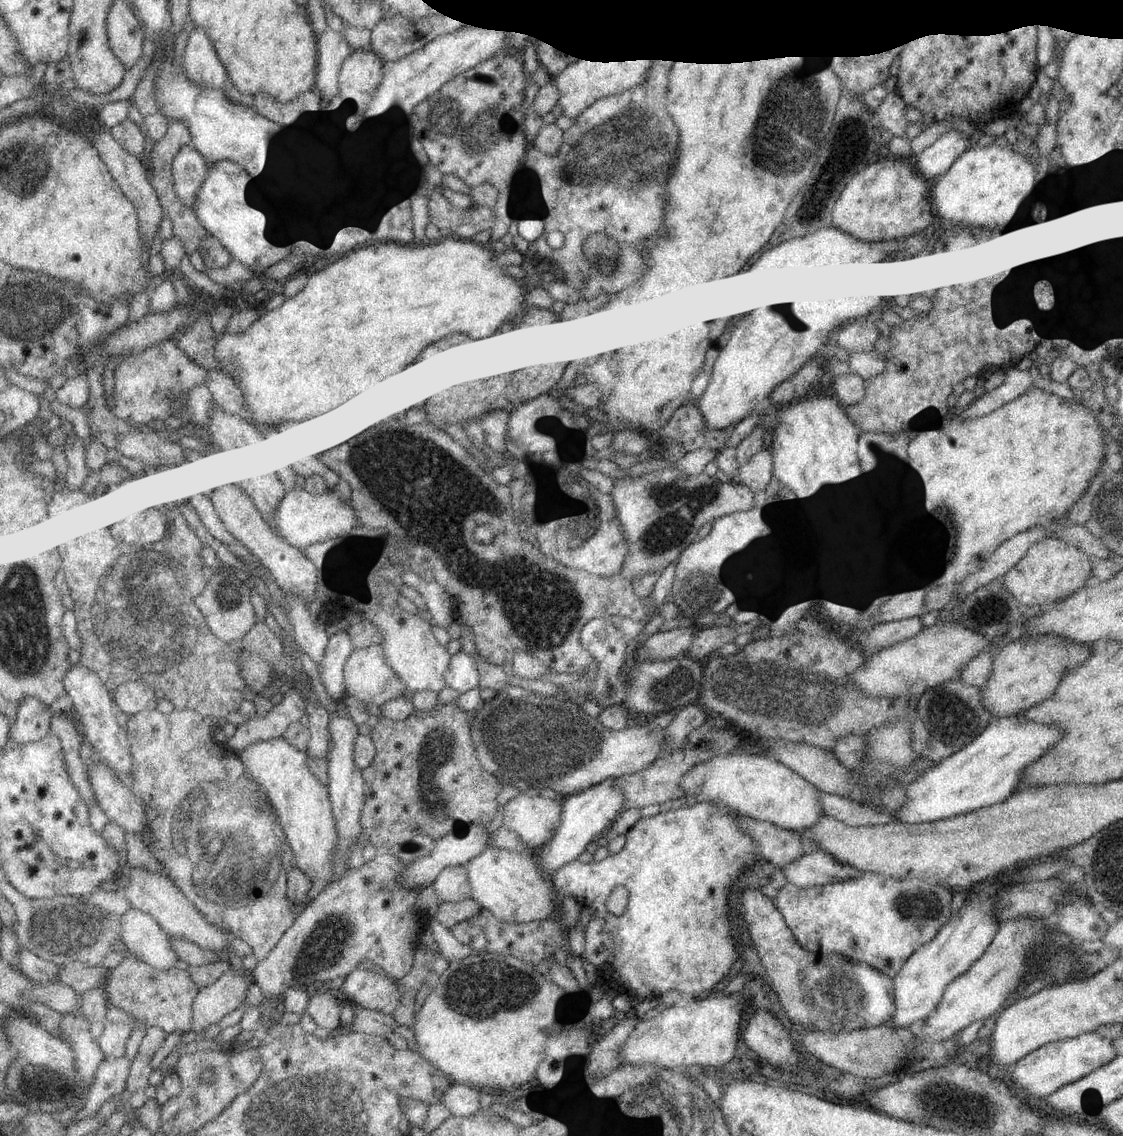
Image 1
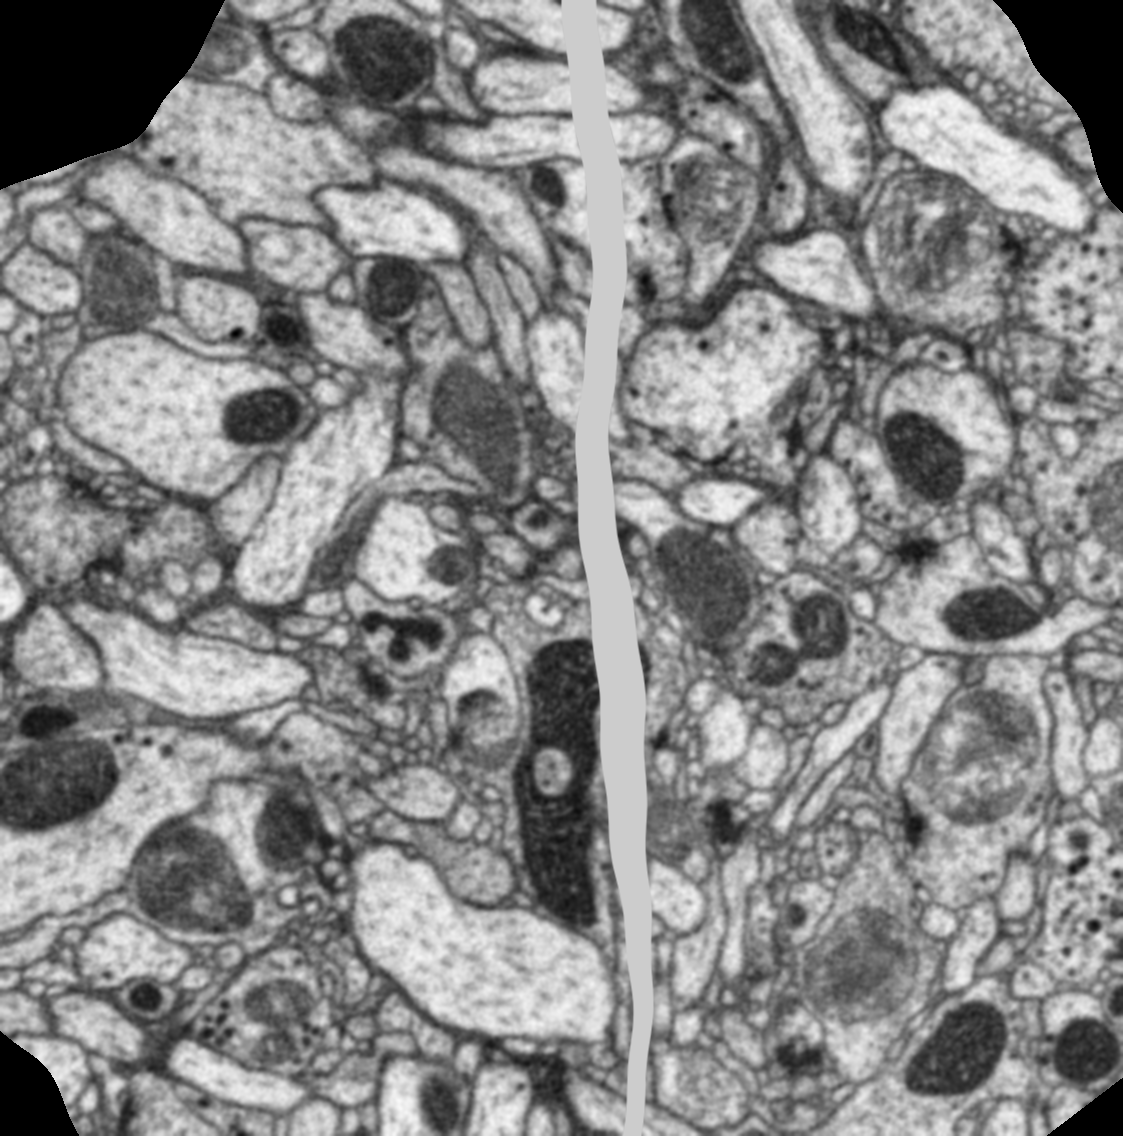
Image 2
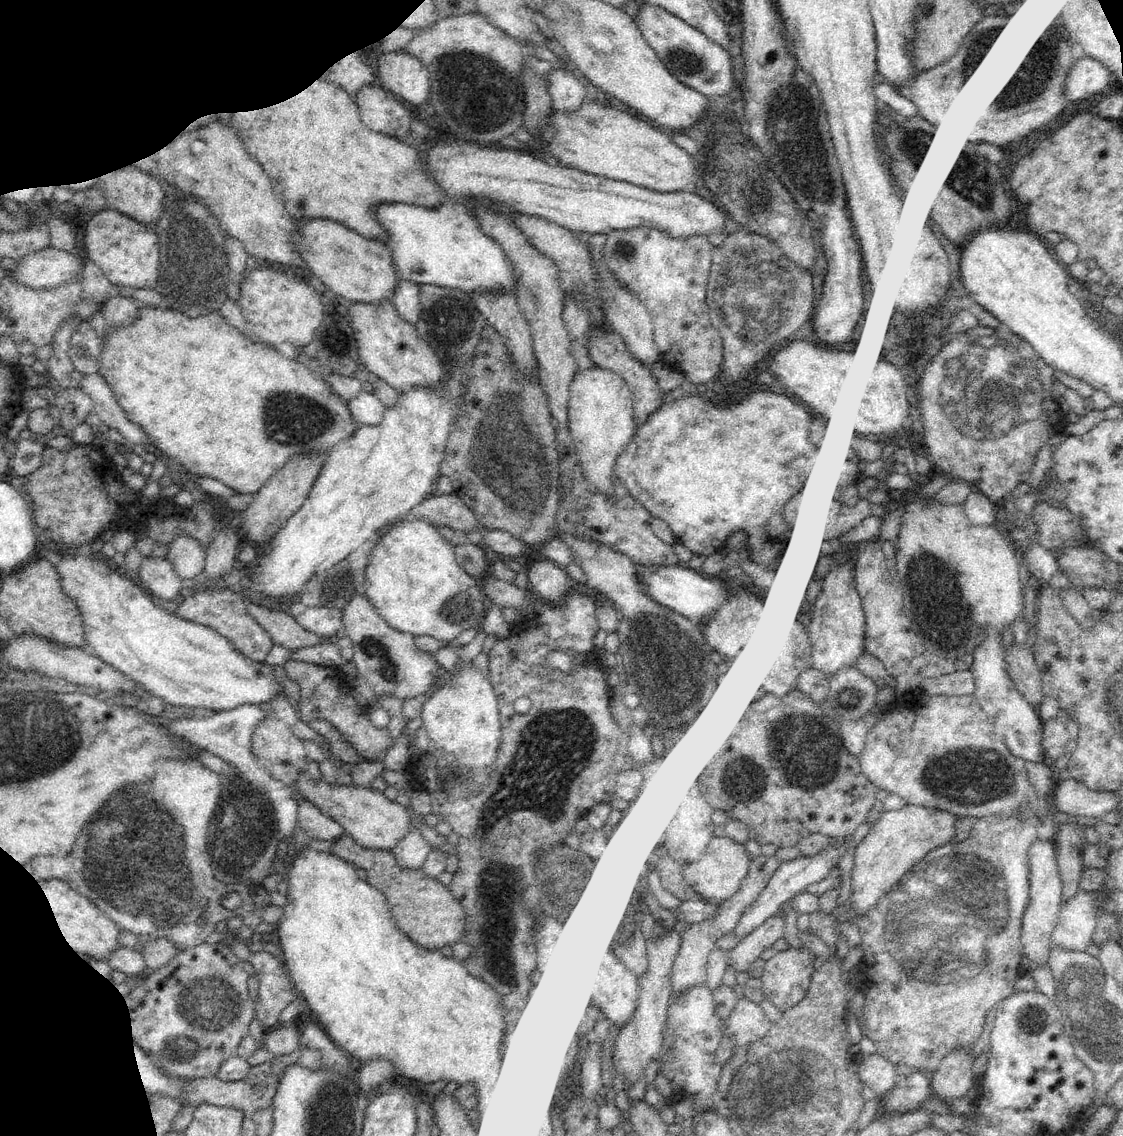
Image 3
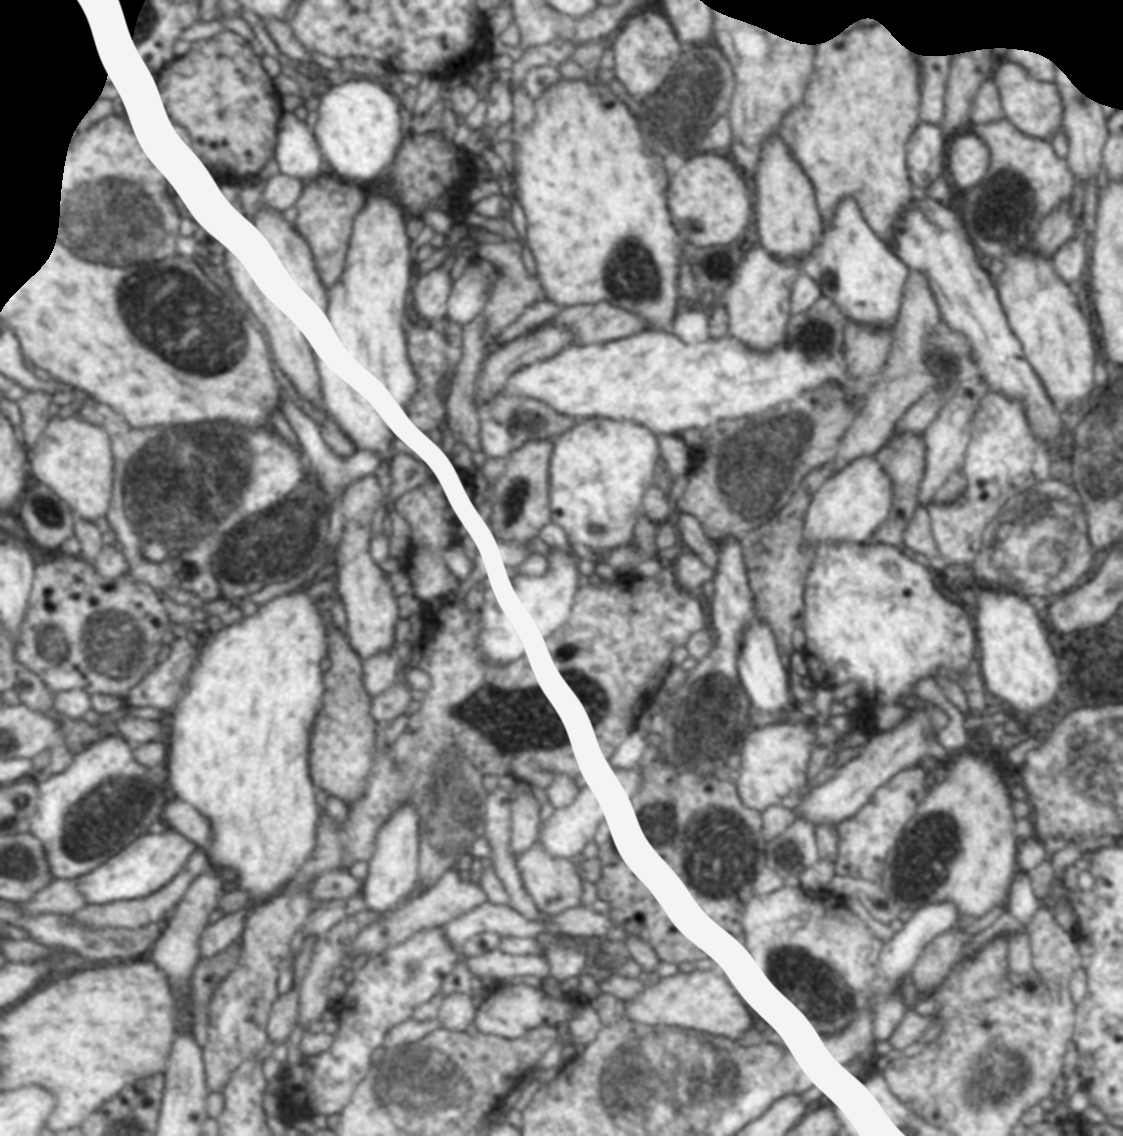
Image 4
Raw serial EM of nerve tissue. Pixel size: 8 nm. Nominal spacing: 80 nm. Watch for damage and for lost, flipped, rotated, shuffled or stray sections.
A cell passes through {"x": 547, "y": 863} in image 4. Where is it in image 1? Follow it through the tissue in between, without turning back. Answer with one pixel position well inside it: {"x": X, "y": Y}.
{"x": 368, "y": 677}

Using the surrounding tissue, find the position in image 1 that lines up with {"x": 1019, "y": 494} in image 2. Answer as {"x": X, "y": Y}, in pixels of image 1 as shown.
{"x": 404, "y": 1039}

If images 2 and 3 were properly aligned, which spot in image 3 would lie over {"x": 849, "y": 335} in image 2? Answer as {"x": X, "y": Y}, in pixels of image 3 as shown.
{"x": 889, "y": 475}

